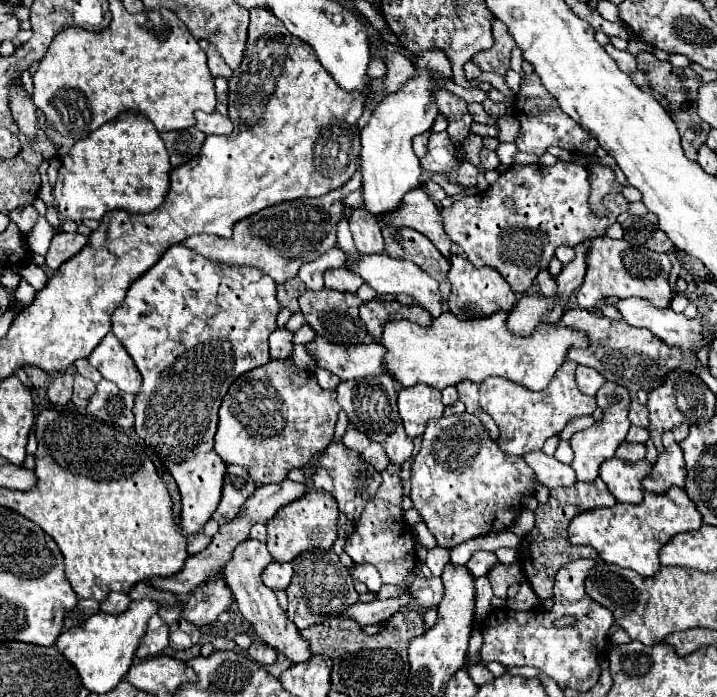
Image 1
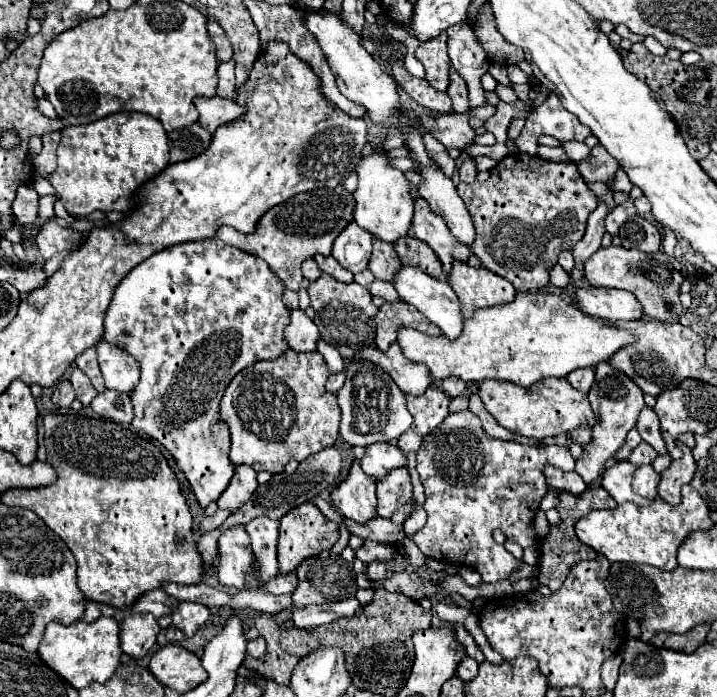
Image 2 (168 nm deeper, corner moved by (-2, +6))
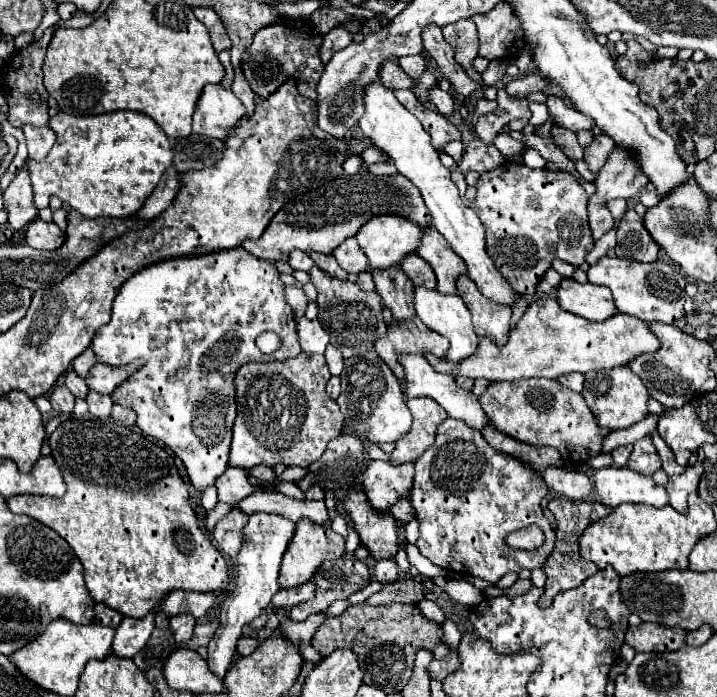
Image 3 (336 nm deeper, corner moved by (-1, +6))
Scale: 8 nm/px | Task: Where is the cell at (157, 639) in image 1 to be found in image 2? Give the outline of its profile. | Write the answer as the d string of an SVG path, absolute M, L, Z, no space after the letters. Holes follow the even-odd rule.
M129 613L119 621L119 631L121 631L119 637L121 651L133 659L139 659L155 645L155 639L161 629L151 613L147 615Z

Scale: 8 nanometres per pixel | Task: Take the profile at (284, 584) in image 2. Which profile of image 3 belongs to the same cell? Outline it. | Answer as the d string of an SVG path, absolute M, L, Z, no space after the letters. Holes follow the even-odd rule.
M308 581L308 583L302 583L302 585L296 585L296 587L290 587L290 589L280 589L274 599L272 599L272 605L274 607L282 607L282 609L288 609L288 607L294 607L298 603L304 603L308 599L314 597L314 585Z

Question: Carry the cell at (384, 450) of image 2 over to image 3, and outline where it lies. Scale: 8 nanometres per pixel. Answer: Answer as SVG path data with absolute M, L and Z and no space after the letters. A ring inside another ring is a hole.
M370 461L364 471L364 489L376 509L386 511L398 497L408 495L414 479L414 465L392 465L390 461Z

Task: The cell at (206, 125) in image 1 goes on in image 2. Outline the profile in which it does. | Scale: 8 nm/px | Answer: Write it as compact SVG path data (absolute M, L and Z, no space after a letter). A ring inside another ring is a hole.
M219 95L195 97L195 107L199 109L199 125L211 133L243 115L243 107L237 105L237 101Z

